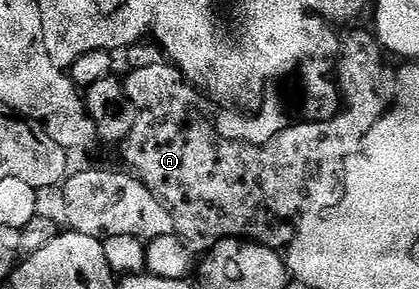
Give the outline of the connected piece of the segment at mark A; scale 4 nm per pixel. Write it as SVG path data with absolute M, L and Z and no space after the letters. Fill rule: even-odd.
M167 63L144 65L141 69L134 70L129 77L123 78L124 89L136 109L134 127L130 131L130 135L125 137L122 142L124 161L129 165L125 166L130 170L132 176L137 177L152 192L153 198L157 202L164 201L165 207L172 212L172 221L176 224L175 232L179 234L181 240L193 254L203 255L220 241L233 239L256 241L259 245L265 245L277 251L283 250L292 241L292 236L295 234L292 232L292 225L296 225L296 217L300 217L300 213L308 213L308 209L324 209L324 205L332 205L332 201L336 201L336 173L340 173L340 157L344 157L344 153L348 153L348 149L352 149L352 145L356 145L356 141L360 141L360 133L364 133L364 129L368 129L368 125L356 125L356 113L352 113L352 101L348 101L348 113L344 113L344 117L336 117L336 121L328 121L328 125L304 125L304 129L295 129L291 133L284 134L284 137L273 142L272 145L268 145L265 149L239 148L237 145L216 143L212 129L209 129L207 122L204 122L204 113L200 113L200 97L195 97L191 89L185 88L179 79L177 68ZM283 162L288 162L288 169L280 169Z

